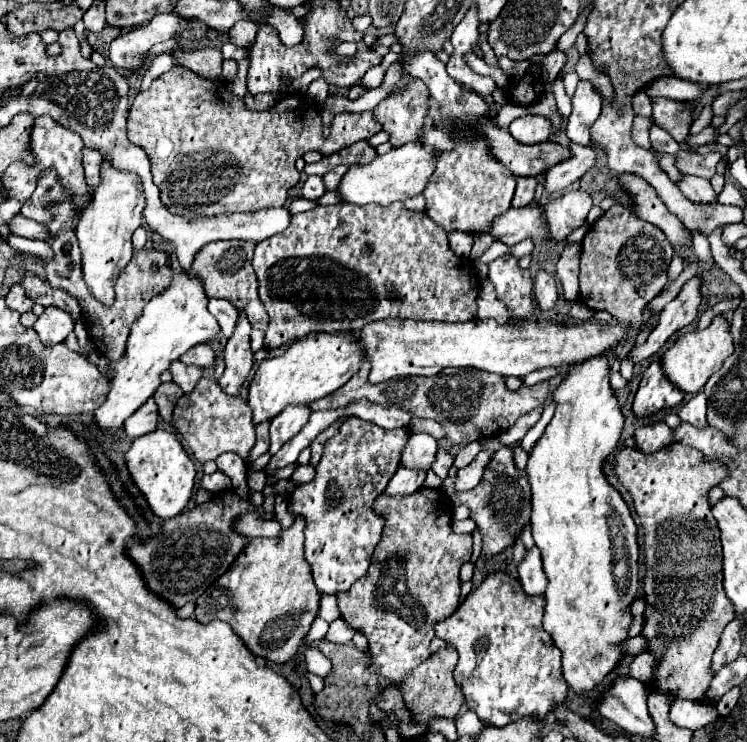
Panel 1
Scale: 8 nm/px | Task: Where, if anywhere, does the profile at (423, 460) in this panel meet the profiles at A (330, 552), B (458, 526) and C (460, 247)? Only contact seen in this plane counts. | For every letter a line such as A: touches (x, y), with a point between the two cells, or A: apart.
A: touches (404, 449)
B: apart
C: apart

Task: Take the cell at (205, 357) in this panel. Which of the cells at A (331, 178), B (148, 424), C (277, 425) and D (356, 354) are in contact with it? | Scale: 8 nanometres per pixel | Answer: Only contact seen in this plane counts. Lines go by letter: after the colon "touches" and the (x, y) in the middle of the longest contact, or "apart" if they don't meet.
A: apart
B: apart
C: apart
D: apart

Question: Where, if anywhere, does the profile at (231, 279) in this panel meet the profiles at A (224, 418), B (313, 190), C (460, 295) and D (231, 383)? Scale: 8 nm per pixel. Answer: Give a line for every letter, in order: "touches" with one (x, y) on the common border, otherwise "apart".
A: apart
B: apart
C: touches (257, 288)
D: touches (247, 318)

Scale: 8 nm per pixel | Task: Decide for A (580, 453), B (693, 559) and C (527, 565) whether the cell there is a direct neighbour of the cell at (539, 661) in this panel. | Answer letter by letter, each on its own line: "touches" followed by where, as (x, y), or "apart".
A: touches (554, 645)
B: apart
C: touches (525, 593)

